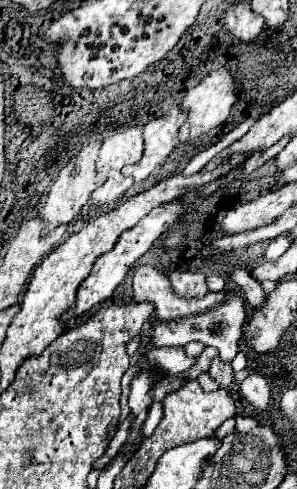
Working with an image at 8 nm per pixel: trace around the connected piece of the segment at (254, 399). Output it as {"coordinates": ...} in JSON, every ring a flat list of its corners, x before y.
{"coordinates":[[250,370,250,374,240,382,240,396,244,396,254,408,264,410,270,400,268,382,256,370]]}

